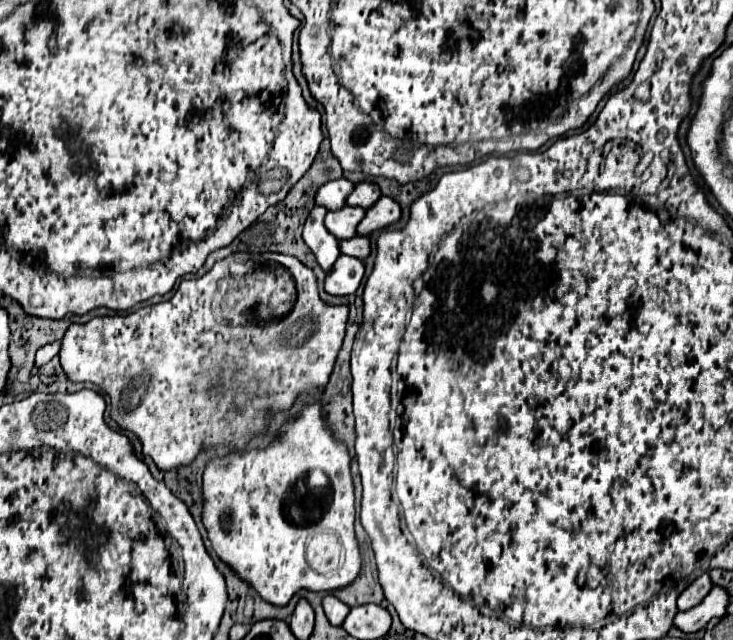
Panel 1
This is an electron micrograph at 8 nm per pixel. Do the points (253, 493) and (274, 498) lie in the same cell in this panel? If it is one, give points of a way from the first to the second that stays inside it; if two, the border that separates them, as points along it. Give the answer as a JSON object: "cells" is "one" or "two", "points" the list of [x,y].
{"cells":"one","points":[[260,503]]}

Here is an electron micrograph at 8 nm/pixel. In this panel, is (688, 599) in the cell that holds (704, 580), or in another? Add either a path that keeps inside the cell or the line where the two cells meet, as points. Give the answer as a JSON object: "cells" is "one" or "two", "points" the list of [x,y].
{"cells":"one","points":[[694,590]]}

